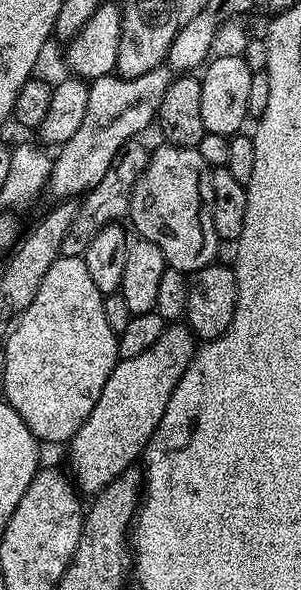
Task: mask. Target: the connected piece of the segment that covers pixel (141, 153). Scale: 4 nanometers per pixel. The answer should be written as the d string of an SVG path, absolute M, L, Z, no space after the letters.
M141 139L127 142L115 155L107 175L103 175L103 179L99 179L97 186L80 198L75 223L71 227L71 231L67 231L67 239L63 239L61 256L81 257L87 251L91 239L95 239L95 235L99 235L99 231L103 227L128 218L131 199L135 191L135 183L143 175L143 171L149 162L149 155L150 150L148 148L145 149Z

